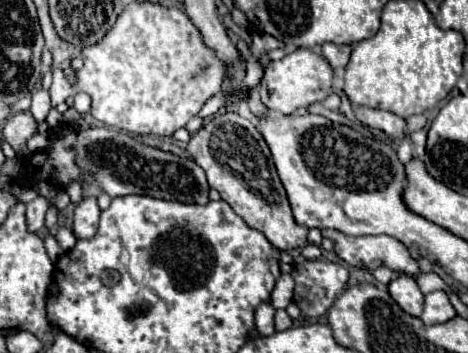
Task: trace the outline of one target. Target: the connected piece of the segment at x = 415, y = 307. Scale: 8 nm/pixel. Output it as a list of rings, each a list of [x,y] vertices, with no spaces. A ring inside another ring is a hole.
[[[396,276],[388,284],[388,294],[398,302],[398,306],[410,316],[420,316],[424,306],[424,294],[420,292],[414,278]]]

